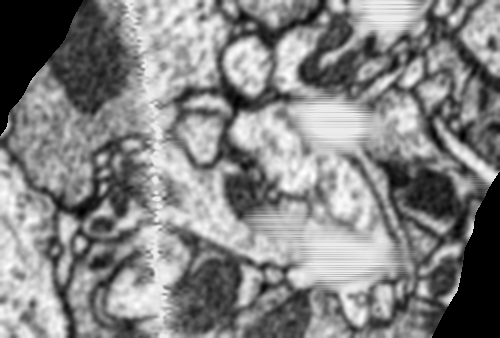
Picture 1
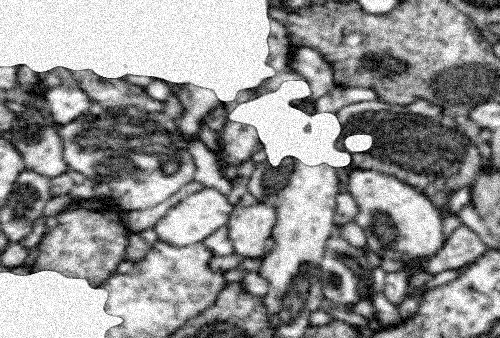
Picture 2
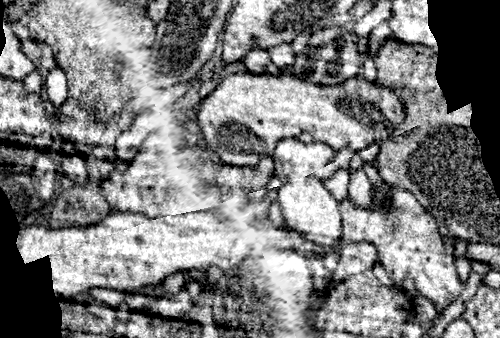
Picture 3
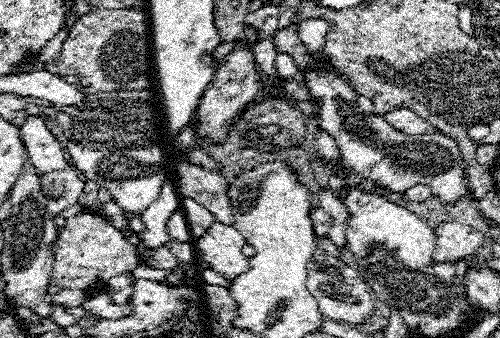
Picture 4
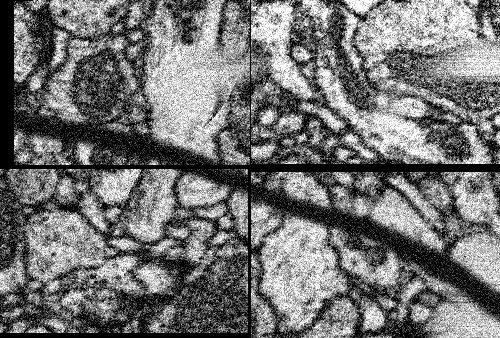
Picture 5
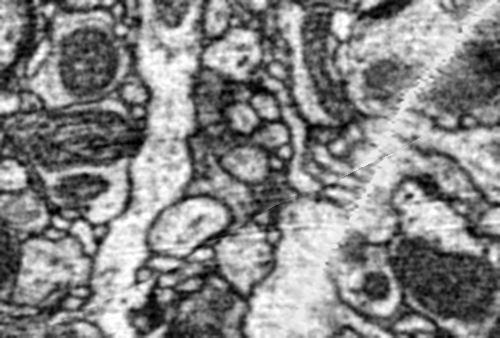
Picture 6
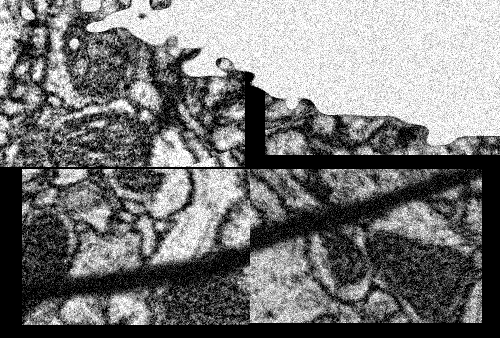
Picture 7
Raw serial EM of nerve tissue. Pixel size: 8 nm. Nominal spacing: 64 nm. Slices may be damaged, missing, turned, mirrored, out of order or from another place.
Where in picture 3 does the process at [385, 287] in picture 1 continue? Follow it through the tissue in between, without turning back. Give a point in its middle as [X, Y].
[73, 165]

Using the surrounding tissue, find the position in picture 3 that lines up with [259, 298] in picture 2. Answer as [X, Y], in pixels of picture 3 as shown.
[358, 142]

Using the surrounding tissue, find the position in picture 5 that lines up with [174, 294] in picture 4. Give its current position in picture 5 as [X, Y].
[170, 266]

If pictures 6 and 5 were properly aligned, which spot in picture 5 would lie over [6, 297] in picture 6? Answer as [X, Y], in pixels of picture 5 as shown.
[16, 276]

